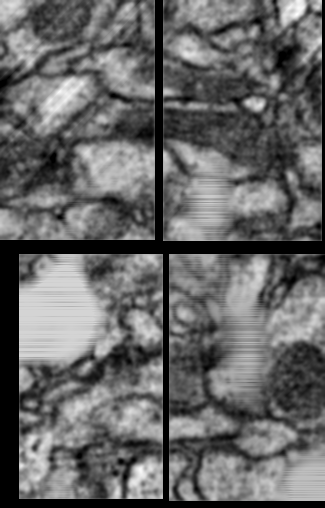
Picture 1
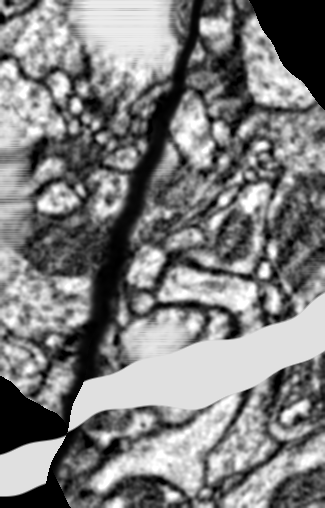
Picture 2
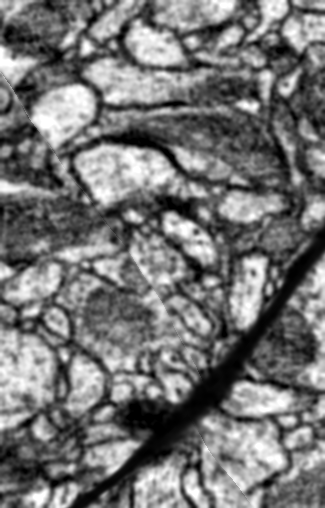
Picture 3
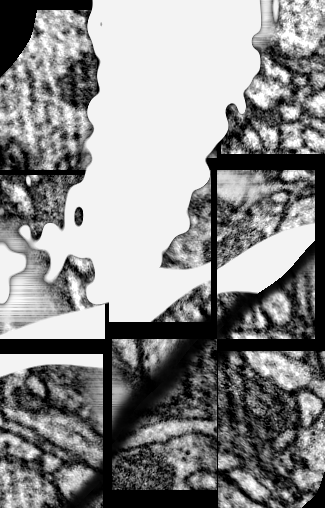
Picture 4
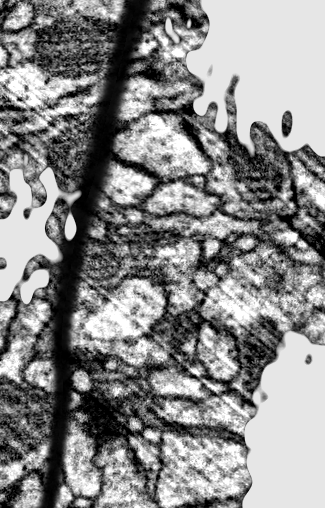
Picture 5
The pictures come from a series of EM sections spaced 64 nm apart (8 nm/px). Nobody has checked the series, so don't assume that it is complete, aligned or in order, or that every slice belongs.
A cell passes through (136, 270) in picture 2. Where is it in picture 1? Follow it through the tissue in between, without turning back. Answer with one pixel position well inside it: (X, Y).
(253, 199)

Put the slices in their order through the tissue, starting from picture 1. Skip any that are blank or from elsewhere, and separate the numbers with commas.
1, 3, 4, 5, 2

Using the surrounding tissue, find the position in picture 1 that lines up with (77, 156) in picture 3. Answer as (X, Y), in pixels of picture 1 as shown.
(81, 141)

